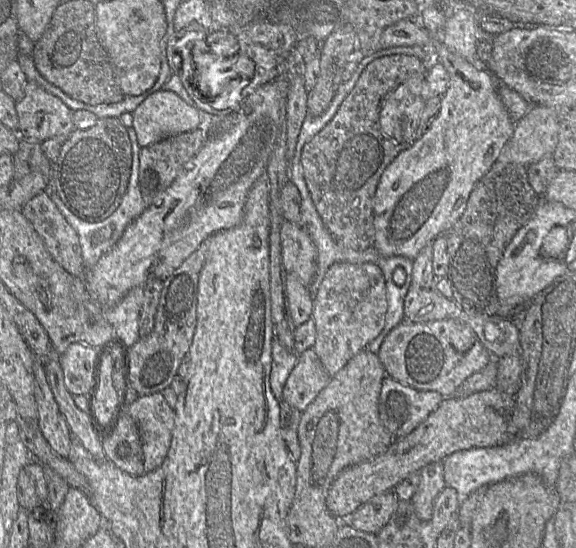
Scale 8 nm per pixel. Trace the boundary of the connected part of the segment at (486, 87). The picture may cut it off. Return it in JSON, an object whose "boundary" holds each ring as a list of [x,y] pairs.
{"boundary":[[[403,19],[382,32],[378,51],[398,46],[433,46],[449,75],[448,88],[442,95],[437,117],[422,137],[400,152],[386,167],[374,197],[373,247],[383,256],[404,256],[414,260],[426,245],[447,232],[463,214],[474,186],[491,169],[512,137],[515,122],[498,95],[498,85],[503,82],[488,69],[477,69],[451,51],[440,37],[432,36],[415,19]]]}

